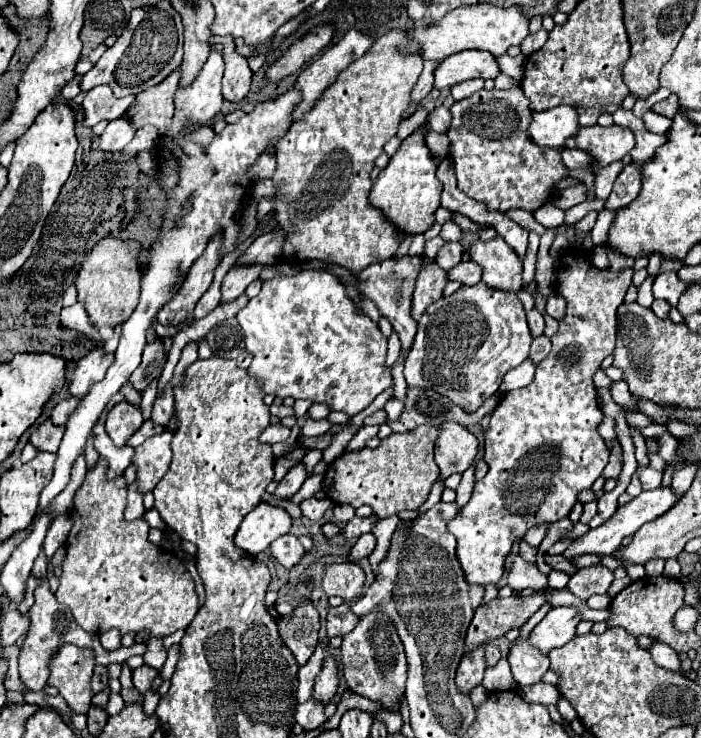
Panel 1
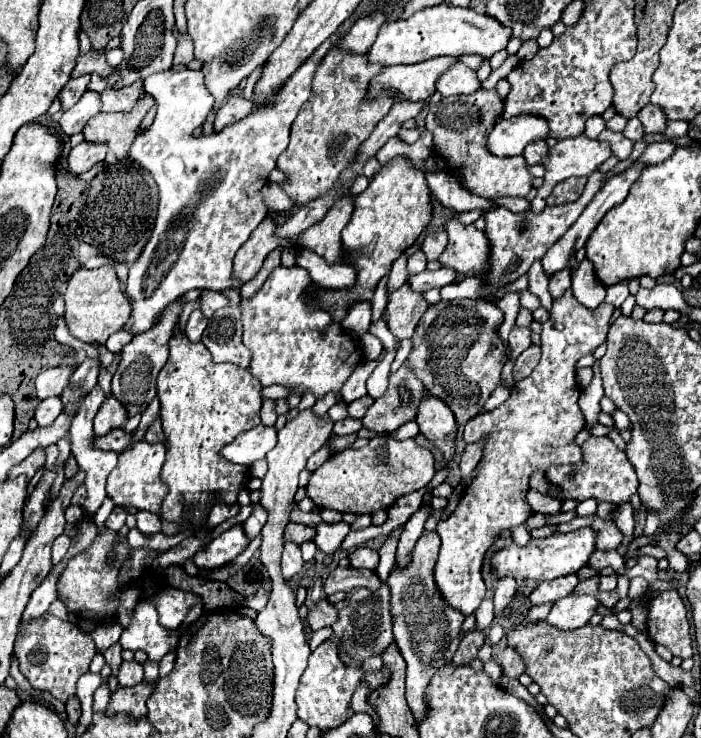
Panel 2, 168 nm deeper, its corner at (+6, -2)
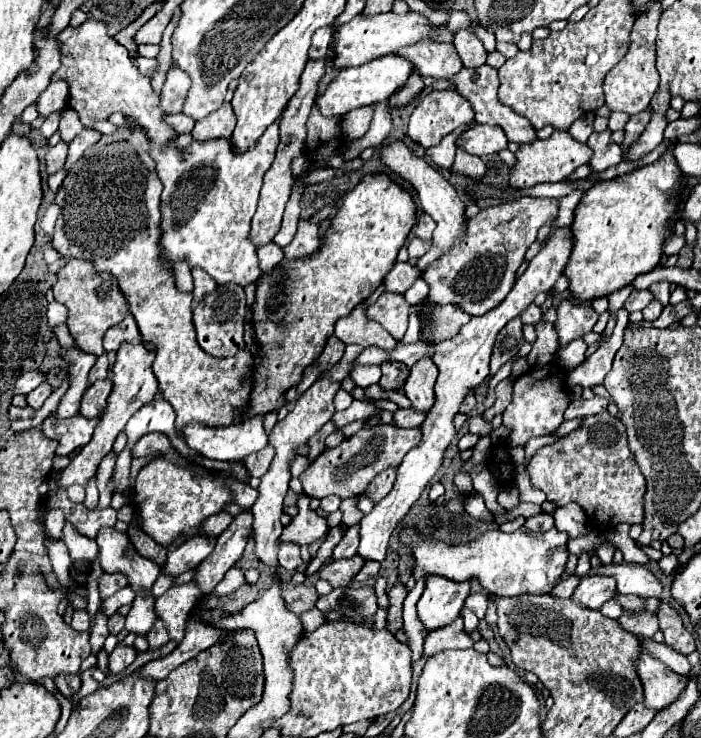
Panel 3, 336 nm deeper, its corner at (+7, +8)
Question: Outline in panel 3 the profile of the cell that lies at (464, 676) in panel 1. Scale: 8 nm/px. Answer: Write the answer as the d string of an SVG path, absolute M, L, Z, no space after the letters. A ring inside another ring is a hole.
M462 608L462 612L460 612L460 616L464 618L464 630L466 632L472 632L472 630L476 630L478 628L478 618L476 618L476 614L470 610L470 608Z

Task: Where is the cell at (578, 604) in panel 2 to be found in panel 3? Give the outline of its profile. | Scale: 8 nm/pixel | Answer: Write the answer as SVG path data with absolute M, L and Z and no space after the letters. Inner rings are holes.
M594 574L594 576L586 576L578 584L572 598L576 602L582 602L582 606L590 610L598 610L604 602L614 598L614 594L616 594L616 580L612 576Z

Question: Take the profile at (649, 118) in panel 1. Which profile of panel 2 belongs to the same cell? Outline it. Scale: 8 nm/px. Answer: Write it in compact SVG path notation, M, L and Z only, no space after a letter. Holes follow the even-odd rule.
M631 118L629 120L629 124L627 124L627 128L623 130L623 134L629 138L629 140L639 140L639 138L643 138L645 136L645 132L643 132L643 124L639 124L639 118Z

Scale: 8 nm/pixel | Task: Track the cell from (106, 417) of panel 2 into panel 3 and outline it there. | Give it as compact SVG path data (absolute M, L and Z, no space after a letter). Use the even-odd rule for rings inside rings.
M108 378L90 384L90 388L86 390L86 394L82 396L80 412L86 418L100 418L102 410L106 408L106 400L108 400L110 392L112 392L112 382Z

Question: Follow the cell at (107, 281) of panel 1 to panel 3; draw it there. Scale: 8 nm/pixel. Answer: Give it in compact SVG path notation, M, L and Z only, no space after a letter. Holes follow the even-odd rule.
M68 260L58 270L58 282L52 288L54 298L68 308L68 328L76 342L76 346L88 354L100 356L104 352L102 348L102 336L104 332L124 320L130 310L126 296L122 294L116 278L110 272L98 272L88 260Z

